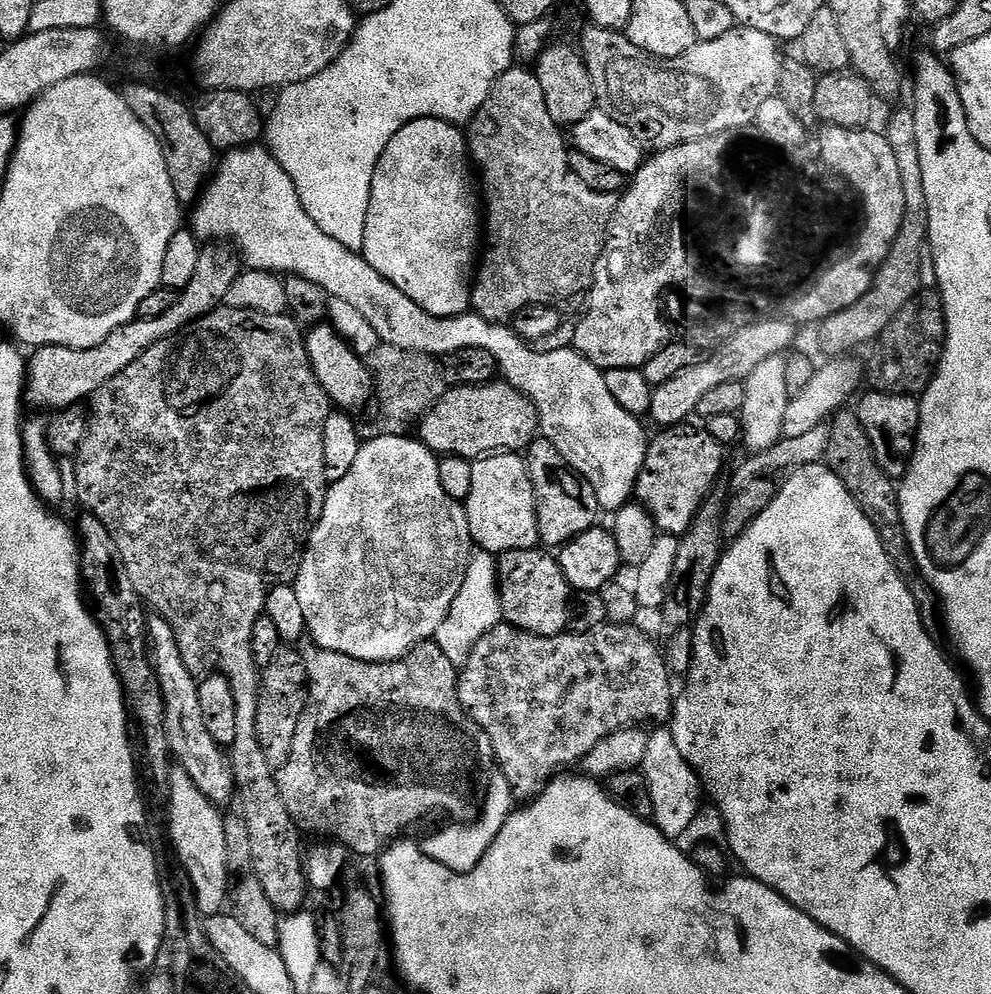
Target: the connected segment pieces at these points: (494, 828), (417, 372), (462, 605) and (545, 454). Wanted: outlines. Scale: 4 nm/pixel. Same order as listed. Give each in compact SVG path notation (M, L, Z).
M497 770L492 774L492 781L484 799L484 808L479 816L467 822L449 823L447 825L449 828L444 828L441 832L426 837L425 840L421 839L419 841L420 851L424 855L434 858L434 862L438 862L455 872L474 870L474 866L478 866L478 862L482 862L486 850L490 850L494 838L498 838L502 826L506 826L506 822L512 817L513 811L512 787L510 782L506 782L506 774Z
M385 347L383 352L389 364L381 370L381 380L379 376L374 384L375 399L380 399L380 417L376 420L375 431L386 436L407 436L414 425L444 397L450 385L437 357L421 356L418 352L407 352L401 348Z
M473 551L470 566L466 570L466 582L462 582L462 590L458 590L458 598L454 598L450 614L444 619L442 626L438 626L434 642L442 650L442 654L450 658L452 664L463 666L480 639L498 627L503 620L497 557L490 552Z
M543 438L533 440L526 449L526 459L528 473L536 491L536 513L541 545L559 550L574 538L578 538L578 534L597 527L599 520L596 519L602 516L602 509L594 490L579 472L575 472L569 466L566 458L558 454L558 446L554 446L554 442Z

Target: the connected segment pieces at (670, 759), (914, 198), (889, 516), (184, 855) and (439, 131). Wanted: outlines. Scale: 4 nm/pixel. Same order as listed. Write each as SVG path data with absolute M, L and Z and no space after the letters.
M656 728L649 733L640 770L647 782L648 796L654 803L653 823L665 837L675 840L699 813L704 791L700 777L682 756L671 729Z
M905 110L905 112L894 113L888 120L886 135L890 146L894 146L894 158L898 158L898 174L902 184L902 194L906 194L904 221L898 230L898 238L894 238L890 254L885 258L884 265L876 271L876 277L867 294L858 302L854 302L854 306L826 318L818 326L820 348L825 352L825 357L828 358L844 358L852 354L855 348L860 348L863 344L870 343L871 340L872 343L879 341L880 336L886 330L886 326L890 326L890 322L894 322L898 310L902 310L902 306L906 306L906 302L910 302L916 297L917 292L921 291L922 288L920 271L922 270L922 250L928 242L928 207L926 206L926 190L922 186L922 162L918 162L918 134L914 130L912 111Z
M837 411L830 420L830 443L826 463L834 474L850 490L854 502L866 514L866 518L876 527L876 533L880 535L880 541L888 549L892 557L892 564L905 577L912 578L917 575L916 560L908 548L908 542L904 539L904 523L902 522L902 510L900 509L900 494L898 484L893 477L884 472L884 464L876 458L876 451L872 448L870 438L862 426L859 415L855 411Z
M179 766L173 767L166 809L168 836L184 867L183 875L190 881L192 893L196 896L196 911L205 918L221 915L230 900L230 873L226 860L226 833L223 829L225 817L220 812L221 809L212 804L210 798L198 790L198 786L194 786L190 774L186 774Z
M418 118L414 122L402 126L402 130L398 130L398 134L394 134L394 138L390 138L386 150L382 150L382 158L378 158L378 166L374 170L372 189L370 190L370 206L366 214L366 234L364 235L362 255L365 260L370 262L370 266L374 266L374 270L378 270L378 274L382 274L382 278L394 282L394 286L398 286L398 290L402 290L402 294L406 294L406 298L410 298L415 304L422 306L422 310L438 317L460 316L463 312L469 311L472 303L473 285L470 283L470 276L468 280L468 271L472 267L472 271L477 267L478 253L482 248L482 212L481 209L480 212L476 209L476 200L478 204L477 188L478 180L474 175L473 165L470 163L465 133L451 120Z

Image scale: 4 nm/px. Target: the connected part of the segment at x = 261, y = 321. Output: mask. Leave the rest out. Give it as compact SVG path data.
M221 306L206 314L201 320L196 320L186 326L178 334L166 338L162 342L154 342L142 358L130 362L122 374L110 378L102 390L98 390L90 398L90 415L88 417L88 433L82 446L76 451L76 482L78 484L77 501L84 503L89 513L98 517L102 526L110 530L114 543L118 545L118 554L122 554L122 562L126 562L126 574L130 574L130 582L134 582L134 590L145 601L147 607L155 615L170 622L177 634L183 634L192 644L204 640L210 655L216 659L219 675L225 676L230 682L230 690L234 690L234 702L238 706L238 734L234 734L234 742L230 746L232 761L232 777L236 780L239 811L244 816L250 828L251 849L253 851L254 879L266 890L266 898L276 911L281 914L301 911L305 907L304 899L310 893L308 873L306 871L306 856L300 853L301 829L292 815L286 810L286 802L282 802L282 794L278 790L276 772L266 762L266 750L262 750L262 742L256 737L256 715L258 714L258 694L260 693L261 669L254 662L254 654L250 646L250 638L254 630L254 622L265 615L264 607L268 597L270 581L256 568L289 568L300 567L304 550L314 526L320 520L324 503L328 497L330 481L326 478L326 462L322 450L322 430L326 426L326 418L330 411L330 401L323 386L312 369L308 357L308 346L301 325L291 315L275 316L274 314L258 314L243 312L237 308Z

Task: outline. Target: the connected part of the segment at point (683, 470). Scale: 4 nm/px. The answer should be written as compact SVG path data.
M692 422L665 427L651 437L646 462L638 474L635 499L654 518L661 533L684 537L691 528L699 508L714 492L716 479L724 468L725 445L719 444L707 427L695 428Z

